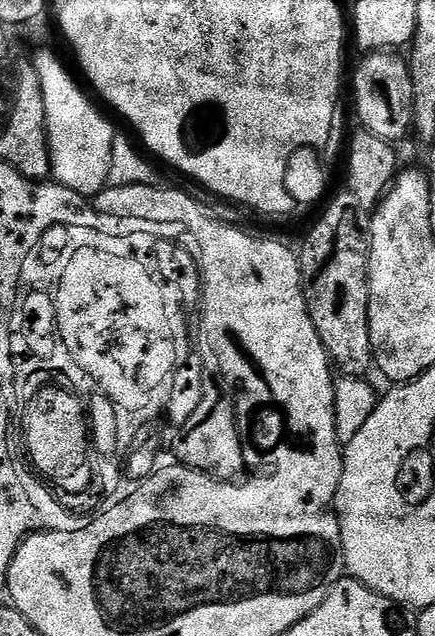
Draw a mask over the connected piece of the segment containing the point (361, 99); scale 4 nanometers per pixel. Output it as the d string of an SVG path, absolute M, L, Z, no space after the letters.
M391 50L374 51L363 58L352 75L352 103L360 118L359 126L382 141L399 144L399 139L406 138L413 130L414 88L408 60L403 54Z

